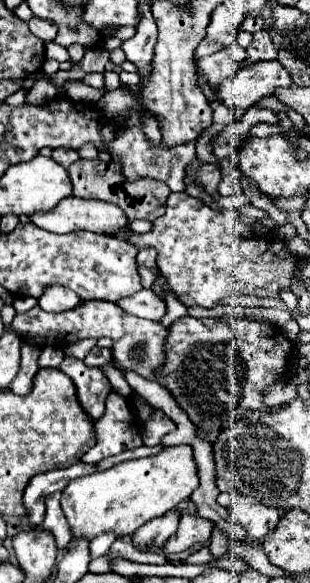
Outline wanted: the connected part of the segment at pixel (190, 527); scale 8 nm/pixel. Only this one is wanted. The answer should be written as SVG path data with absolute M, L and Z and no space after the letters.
M184 512L184 516L180 518L180 528L178 532L164 544L164 546L148 546L148 548L140 548L136 546L140 552L152 552L152 554L180 554L188 548L192 548L198 542L208 542L212 532L212 522L206 518L200 518L196 514L188 514Z

